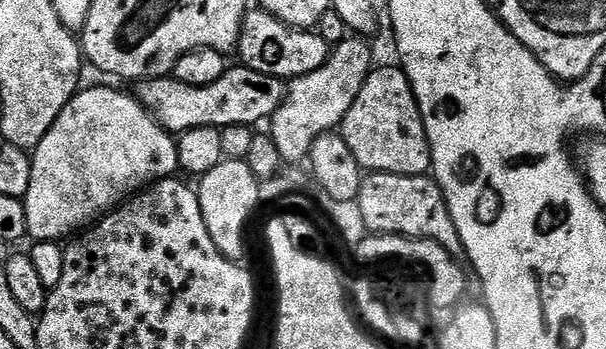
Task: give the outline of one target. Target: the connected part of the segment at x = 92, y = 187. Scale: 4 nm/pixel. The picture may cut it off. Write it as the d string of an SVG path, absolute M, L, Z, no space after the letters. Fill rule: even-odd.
M108 86L81 89L68 101L66 108L62 108L50 132L46 132L46 136L34 147L30 188L23 198L28 238L32 242L60 242L67 239L91 227L133 194L162 178L173 177L177 170L176 138L162 129L131 93L123 94Z

